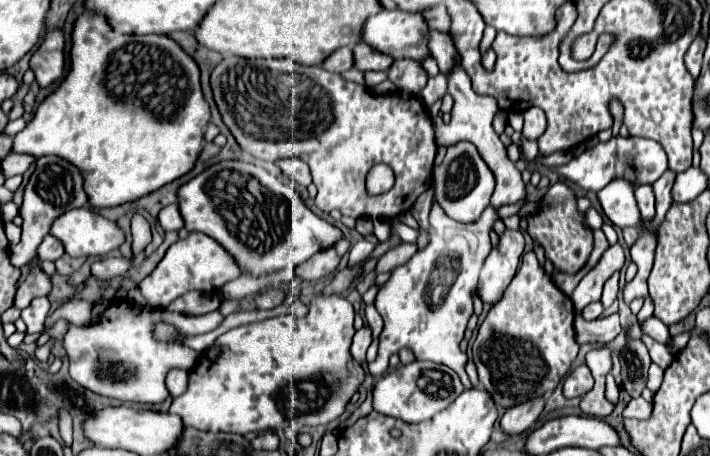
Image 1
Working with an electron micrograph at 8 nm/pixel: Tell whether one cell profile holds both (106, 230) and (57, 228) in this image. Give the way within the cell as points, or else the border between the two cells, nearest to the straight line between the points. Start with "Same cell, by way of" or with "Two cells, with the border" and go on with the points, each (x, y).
Same cell, by way of (79, 229)

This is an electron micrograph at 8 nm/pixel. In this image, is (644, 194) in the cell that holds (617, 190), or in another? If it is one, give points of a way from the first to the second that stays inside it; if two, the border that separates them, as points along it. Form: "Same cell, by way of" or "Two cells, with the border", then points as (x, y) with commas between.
Two cells, with the border (635, 188), (635, 196), (636, 201), (638, 202), (638, 207), (640, 208), (642, 226)

